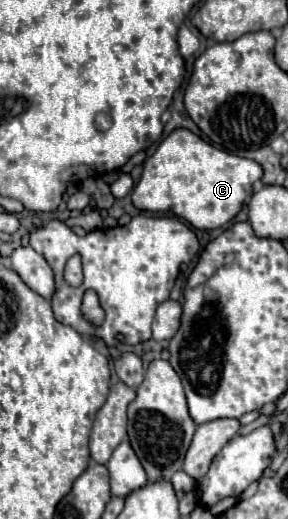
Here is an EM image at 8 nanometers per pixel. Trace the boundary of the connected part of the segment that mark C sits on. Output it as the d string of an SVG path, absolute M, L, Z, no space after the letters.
M187 128L173 130L155 150L151 158L143 164L141 180L131 192L133 206L149 212L171 212L199 230L211 230L231 222L241 210L247 194L251 192L251 182L263 176L263 168L241 156L227 154L213 148L203 138Z

